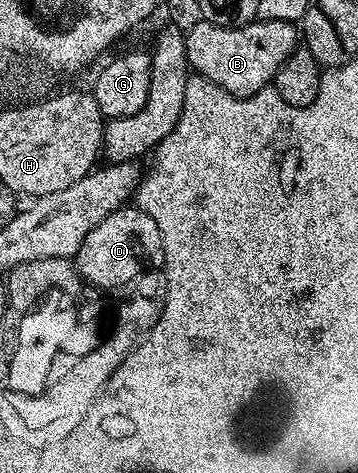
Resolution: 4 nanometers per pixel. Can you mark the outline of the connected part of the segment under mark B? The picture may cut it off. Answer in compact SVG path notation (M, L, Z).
M262 19L242 27L217 27L205 21L185 32L186 61L197 74L223 87L229 95L256 95L271 86L274 74L299 46L300 31L288 21Z

